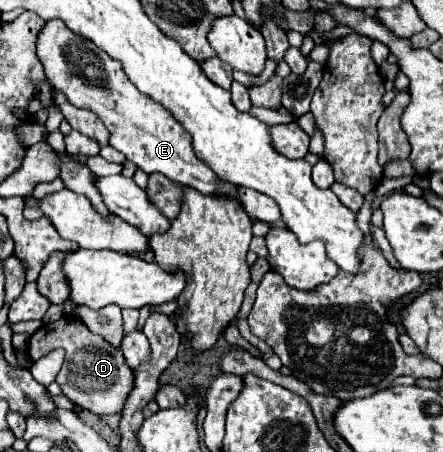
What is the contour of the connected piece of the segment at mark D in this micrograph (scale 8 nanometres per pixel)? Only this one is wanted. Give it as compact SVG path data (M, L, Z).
M62 317L54 323L42 325L28 341L28 359L36 363L40 357L48 355L50 351L62 347L66 351L64 363L60 373L56 375L56 383L60 385L62 393L78 407L96 413L96 415L110 415L120 413L126 397L134 385L132 369L126 365L122 357L122 349L110 347L102 337L88 331L88 327L76 317Z

